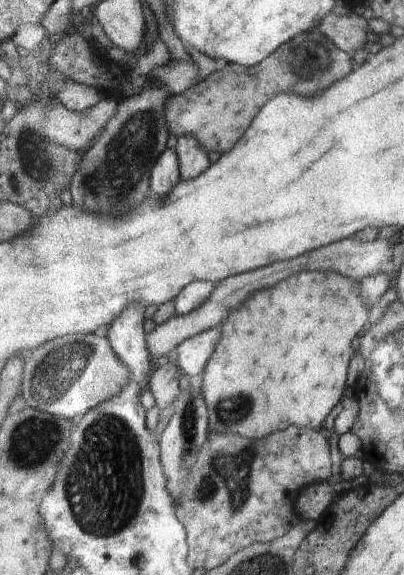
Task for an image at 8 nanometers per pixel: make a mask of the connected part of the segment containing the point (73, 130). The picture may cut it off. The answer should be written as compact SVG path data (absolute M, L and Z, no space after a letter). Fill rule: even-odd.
M108 97L82 112L69 111L63 105L47 106L46 132L53 141L69 149L79 151L87 145L91 147L95 135L116 115L118 105L117 99Z

